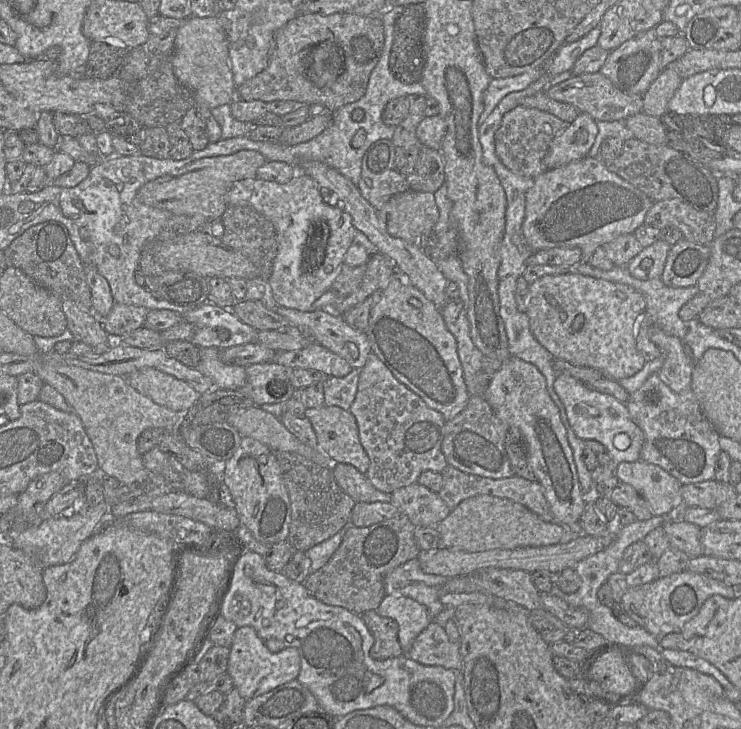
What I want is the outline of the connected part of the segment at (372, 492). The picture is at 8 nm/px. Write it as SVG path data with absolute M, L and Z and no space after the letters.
M332 463L332 473L339 487L357 502L391 502L391 493L376 489L366 474L346 463Z

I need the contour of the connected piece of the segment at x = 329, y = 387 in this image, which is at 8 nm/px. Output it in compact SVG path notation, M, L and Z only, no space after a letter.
M352 369L344 377L326 377L323 380L324 405L338 406L349 411L353 403L361 369Z

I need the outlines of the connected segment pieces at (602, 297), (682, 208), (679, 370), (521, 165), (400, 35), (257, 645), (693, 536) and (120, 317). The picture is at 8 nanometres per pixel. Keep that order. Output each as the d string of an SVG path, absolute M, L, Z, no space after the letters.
M580 273L546 275L529 285L526 314L537 341L555 359L600 371L605 378L619 381L639 372L646 361L636 347L636 329L645 315L645 298L633 287Z
M679 199L654 202L646 213L644 224L658 229L678 228L683 238L701 245L710 245L714 239L714 214L699 211Z
M650 326L649 338L658 346L664 357L664 363L659 371L664 383L676 393L692 390L693 364L685 353L681 340L654 326Z
M517 106L504 114L501 124L495 132L495 153L513 173L534 179L547 170L544 165L544 157L551 142L568 125L569 123L548 112L537 108Z
M424 3L403 7L403 12L395 20L388 65L397 80L414 84L421 81L424 68L426 16Z
M251 626L238 627L230 646L227 673L232 677L234 687L247 701L265 694L278 686L296 679L301 668L299 651L295 647L286 647L272 653Z
M683 519L668 520L663 525L670 547L686 553L690 558L703 555L701 528Z
M115 303L109 314L101 319L102 326L112 339L120 339L143 327L149 311L141 306Z

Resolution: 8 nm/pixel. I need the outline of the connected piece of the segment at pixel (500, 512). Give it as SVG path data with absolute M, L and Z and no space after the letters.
M485 494L463 500L438 524L437 530L441 547L466 552L554 545L563 535L558 522L545 522L517 502Z

